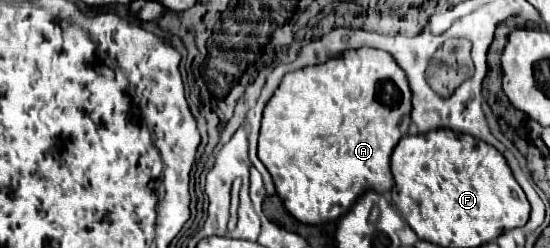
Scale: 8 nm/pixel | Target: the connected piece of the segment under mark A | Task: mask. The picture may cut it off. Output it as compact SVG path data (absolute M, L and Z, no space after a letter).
M375 48L347 50L325 64L289 72L265 106L257 150L259 160L271 172L277 194L289 214L303 224L317 226L339 220L347 210L351 210L355 198L367 190L379 194L389 192L393 188L389 168L391 152L407 134L411 122L411 96L403 68L389 52Z

